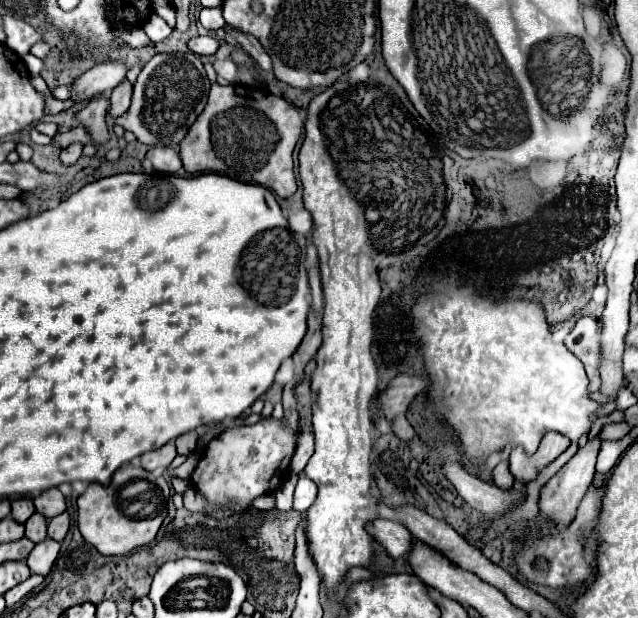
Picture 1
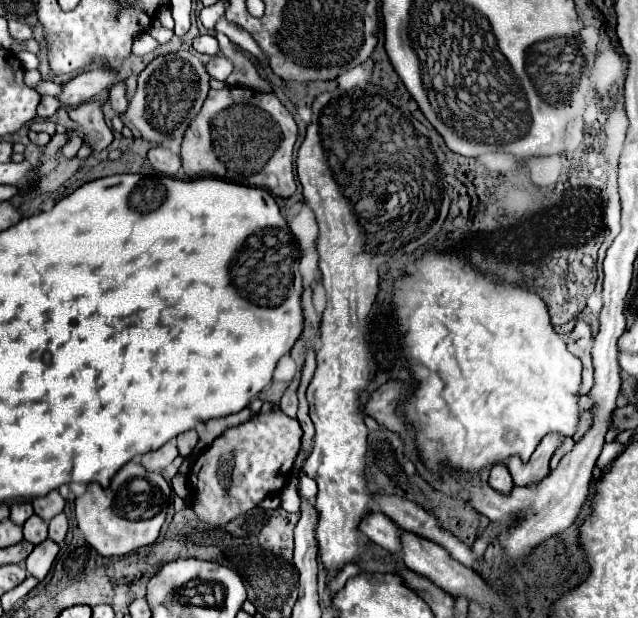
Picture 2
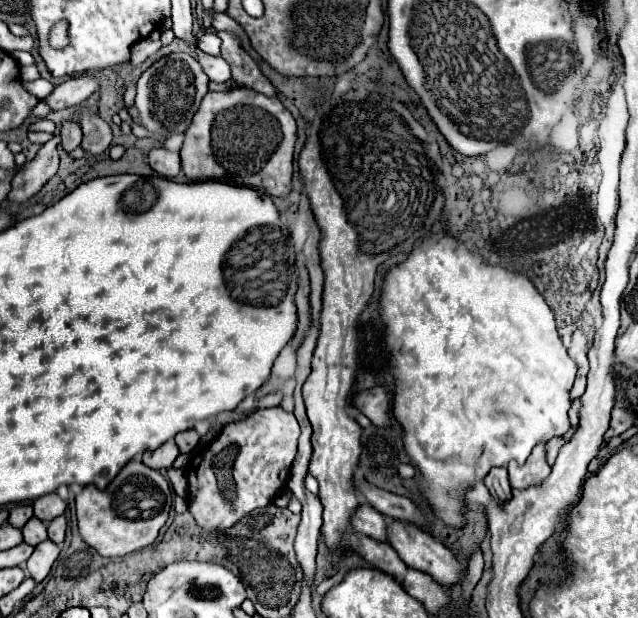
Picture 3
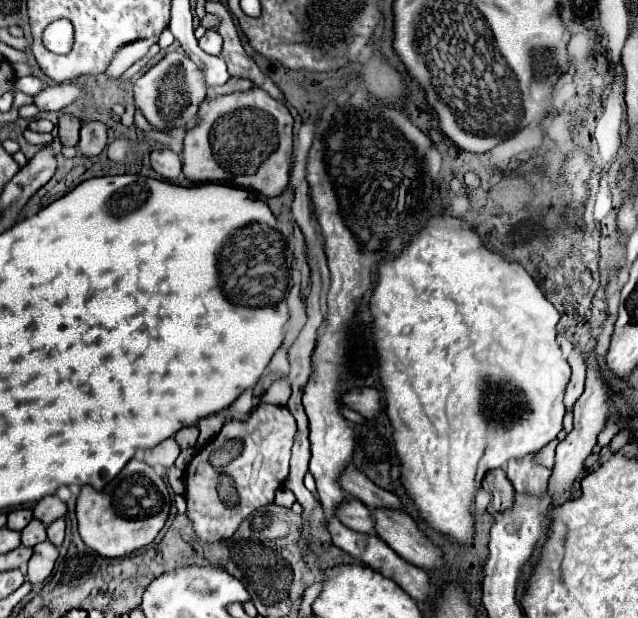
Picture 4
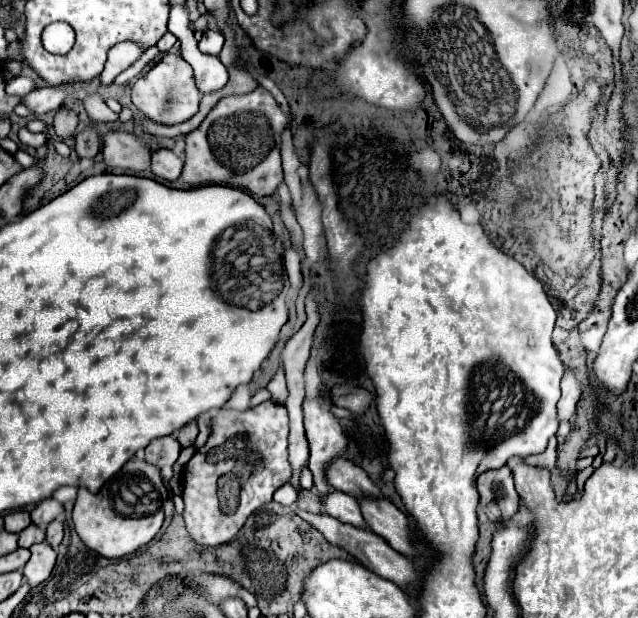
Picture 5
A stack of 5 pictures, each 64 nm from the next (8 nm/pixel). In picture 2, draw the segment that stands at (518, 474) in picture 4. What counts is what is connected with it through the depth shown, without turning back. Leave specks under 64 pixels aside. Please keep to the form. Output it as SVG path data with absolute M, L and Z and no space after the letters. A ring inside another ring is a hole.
M560 434L544 436L528 462L522 462L518 456L510 458L508 470L512 474L514 486L528 486L528 484L534 484L534 482L540 482L542 478L546 478L550 456L556 450L556 446L562 442L562 438L564 436L560 436Z

